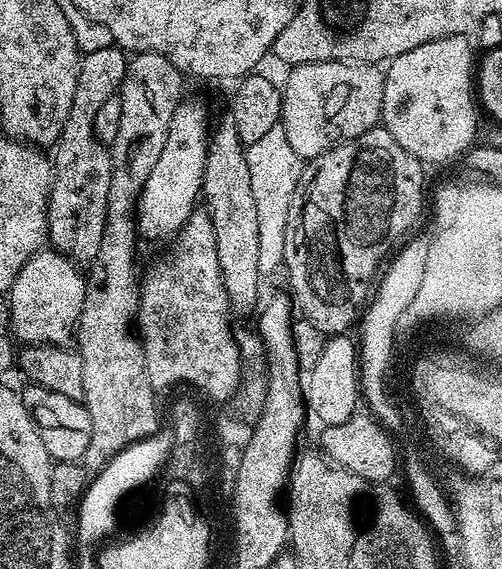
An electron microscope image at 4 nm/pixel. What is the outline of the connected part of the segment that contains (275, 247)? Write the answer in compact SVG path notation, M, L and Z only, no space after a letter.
M283 124L274 128L247 146L247 165L250 168L250 183L258 212L258 269L261 276L268 277L283 266L285 255L286 221L289 220L290 205L301 179L304 161L294 152L286 138Z

